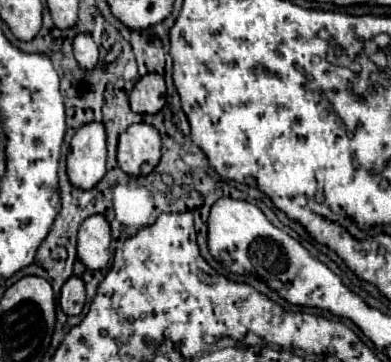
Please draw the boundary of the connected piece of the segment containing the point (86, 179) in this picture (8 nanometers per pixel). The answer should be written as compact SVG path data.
M102 123L82 125L70 143L66 159L68 177L74 187L92 189L106 173L106 129Z

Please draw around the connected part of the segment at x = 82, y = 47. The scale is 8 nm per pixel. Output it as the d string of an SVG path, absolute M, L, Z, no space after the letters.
M78 33L74 37L74 57L82 67L94 67L94 63L98 63L98 47L88 33Z

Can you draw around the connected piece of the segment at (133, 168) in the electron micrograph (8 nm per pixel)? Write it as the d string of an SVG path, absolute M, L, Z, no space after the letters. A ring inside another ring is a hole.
M130 125L118 141L118 165L128 175L148 175L160 161L160 133L154 125Z

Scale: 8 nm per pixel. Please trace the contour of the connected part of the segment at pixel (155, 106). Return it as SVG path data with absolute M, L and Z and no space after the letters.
M146 73L144 77L140 77L130 93L130 107L136 113L158 113L164 107L164 93L166 93L166 85L164 85L164 77L158 73Z

